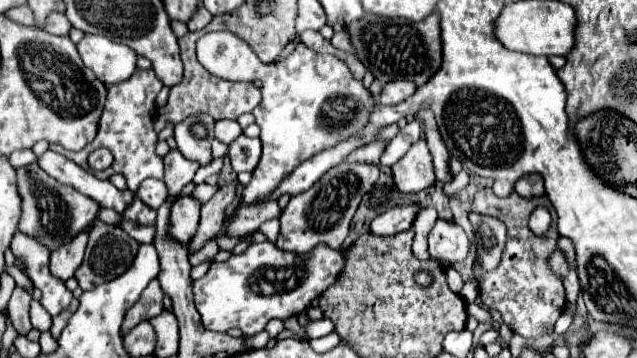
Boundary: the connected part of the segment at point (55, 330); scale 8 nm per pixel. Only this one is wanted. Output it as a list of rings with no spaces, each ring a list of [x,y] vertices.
[[[68,307],[68,309],[64,309],[60,315],[52,317],[52,327],[50,327],[50,333],[52,333],[52,337],[54,337],[54,339],[58,339],[58,337],[60,337],[62,329],[66,327],[66,323],[68,323],[68,319],[70,319],[70,315],[72,315],[72,313],[74,313],[74,307]]]

